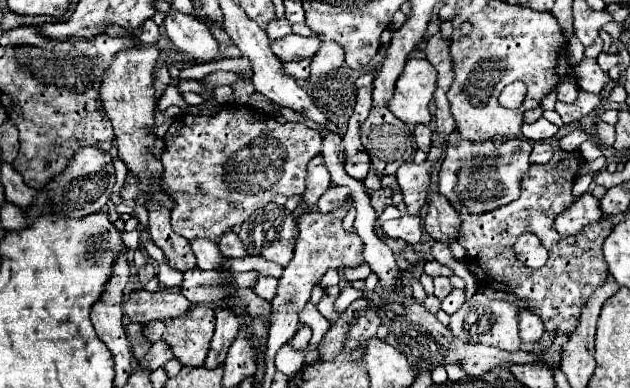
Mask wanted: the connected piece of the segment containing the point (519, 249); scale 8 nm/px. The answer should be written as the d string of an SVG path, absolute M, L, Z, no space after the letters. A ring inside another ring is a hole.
M522 234L516 240L514 252L520 258L520 262L530 266L530 268L542 268L546 264L546 258L548 258L546 248L542 246L542 242L534 234Z

